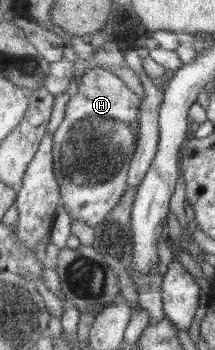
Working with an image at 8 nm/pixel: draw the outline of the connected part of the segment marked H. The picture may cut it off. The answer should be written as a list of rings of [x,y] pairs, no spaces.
[[[95,66],[81,76],[83,84],[67,102],[64,120],[53,132],[52,170],[60,185],[61,201],[73,220],[83,220],[94,229],[115,207],[128,187],[129,162],[136,150],[141,99],[111,70]]]

